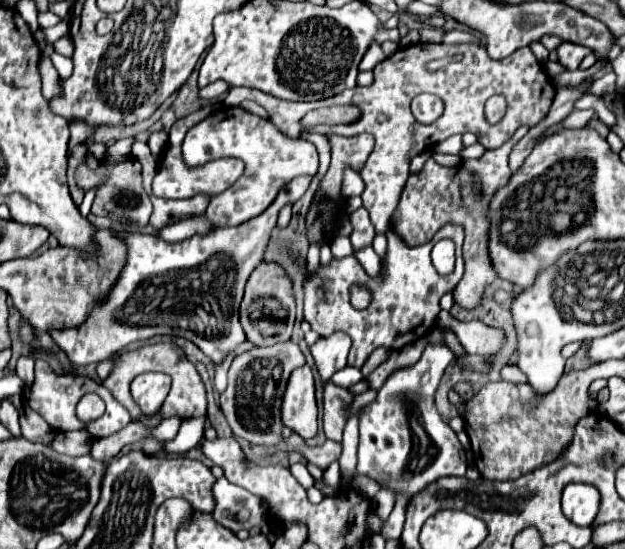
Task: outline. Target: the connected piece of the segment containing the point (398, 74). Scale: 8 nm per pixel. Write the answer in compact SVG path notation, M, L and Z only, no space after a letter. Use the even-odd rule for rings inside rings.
M413 44L409 48L397 50L391 58L385 58L381 64L373 70L375 82L371 86L357 86L349 92L341 92L341 96L331 96L329 100L321 102L287 102L279 100L275 96L269 96L261 90L245 88L245 86L233 86L225 98L227 106L239 106L241 100L255 100L269 112L269 122L281 128L281 132L289 138L297 138L301 134L299 120L307 114L307 110L321 108L321 106L333 106L333 104L345 104L345 106L357 106L361 110L361 116L353 124L339 124L339 126L321 126L319 134L347 134L357 136L361 132L369 132L375 138L375 150L371 152L367 164L361 170L361 178L365 182L363 192L363 206L371 214L371 222L377 230L377 234L385 234L389 230L389 222L393 216L393 210L399 204L401 190L407 182L409 174L409 162L423 154L425 150L433 148L441 140L453 136L453 134L465 134L473 132L477 134L479 142L491 150L505 144L519 126L533 128L549 114L551 102L555 98L555 86L553 80L547 76L543 66L537 62L533 52L525 46L505 60L493 60L487 56L485 46L447 46L447 44ZM461 54L463 60L449 62L447 66L431 72L427 70L427 64L431 60L441 60L443 56L457 56ZM417 94L435 94L445 102L443 116L433 124L419 124L415 116L411 114L411 100ZM501 94L507 100L507 112L497 124L489 124L483 112L485 102Z

